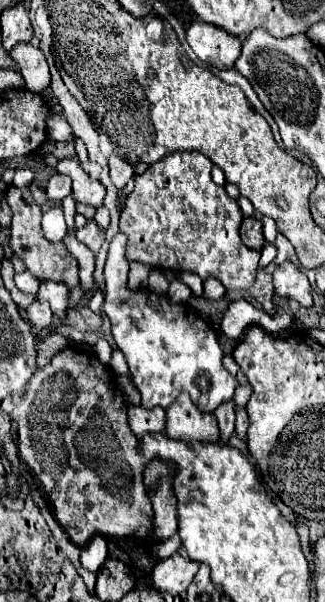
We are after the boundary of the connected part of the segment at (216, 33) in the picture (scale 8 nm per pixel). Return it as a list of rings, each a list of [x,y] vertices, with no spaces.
[[[195,21],[187,27],[185,39],[195,55],[211,67],[229,69],[239,57],[241,41],[235,35],[229,35],[217,25]]]

